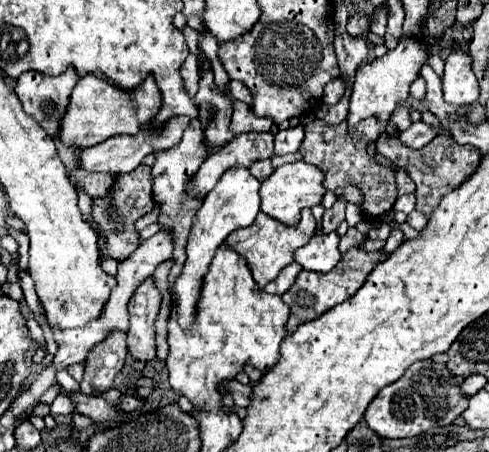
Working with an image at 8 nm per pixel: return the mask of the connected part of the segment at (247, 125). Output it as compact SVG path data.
M233 100L233 108L235 110L233 110L233 120L231 120L231 132L235 136L243 134L243 132L251 132L253 130L253 122L257 120L257 116L251 110L251 106Z

